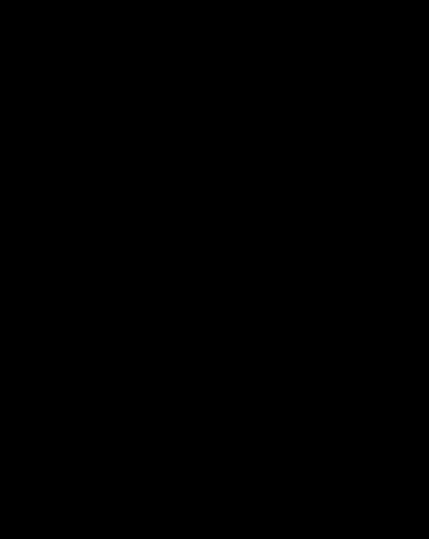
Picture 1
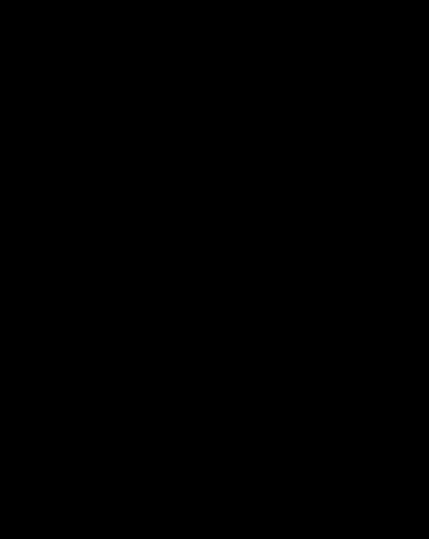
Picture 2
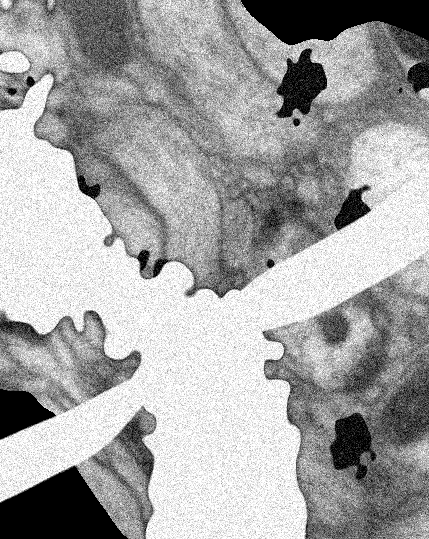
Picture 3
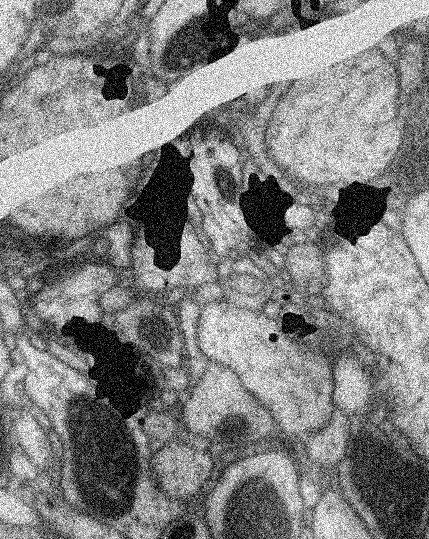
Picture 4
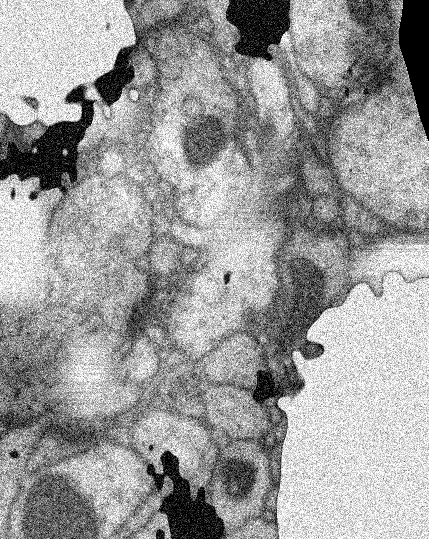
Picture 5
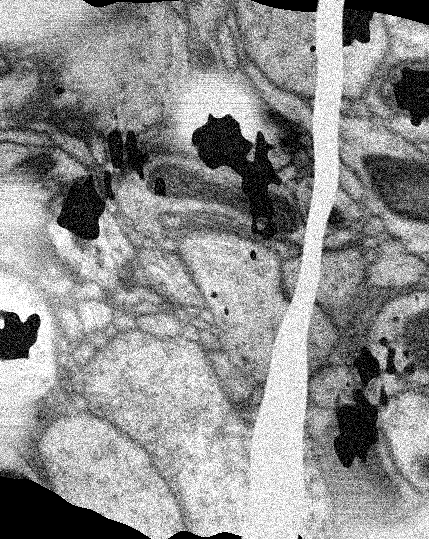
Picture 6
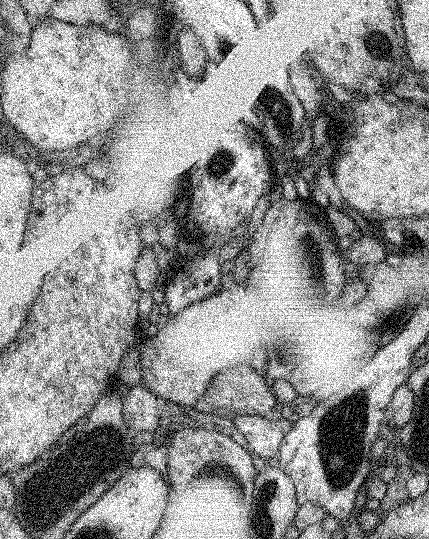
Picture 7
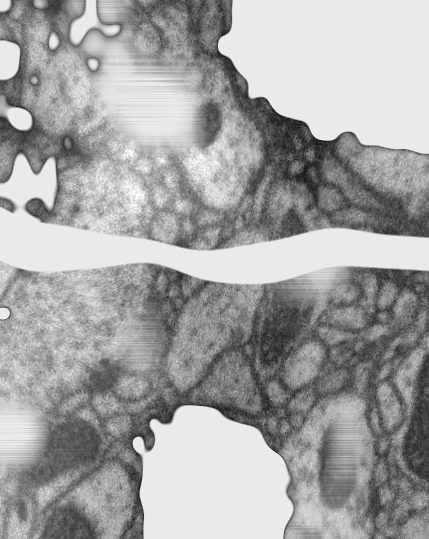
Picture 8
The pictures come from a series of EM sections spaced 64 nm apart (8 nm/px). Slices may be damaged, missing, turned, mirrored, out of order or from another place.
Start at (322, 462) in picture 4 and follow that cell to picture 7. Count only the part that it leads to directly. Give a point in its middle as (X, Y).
(139, 409)

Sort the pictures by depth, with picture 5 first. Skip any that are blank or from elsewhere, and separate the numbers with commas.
5, 8, 7, 6, 3, 4

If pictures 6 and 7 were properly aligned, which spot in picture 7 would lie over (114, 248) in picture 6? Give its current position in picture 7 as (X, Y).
(218, 216)

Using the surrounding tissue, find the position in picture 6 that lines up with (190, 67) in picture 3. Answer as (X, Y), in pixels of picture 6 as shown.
(213, 432)

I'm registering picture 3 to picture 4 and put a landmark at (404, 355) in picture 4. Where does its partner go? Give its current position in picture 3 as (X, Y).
(197, 61)

